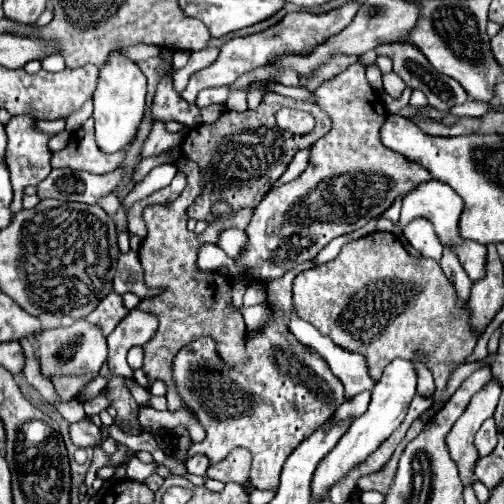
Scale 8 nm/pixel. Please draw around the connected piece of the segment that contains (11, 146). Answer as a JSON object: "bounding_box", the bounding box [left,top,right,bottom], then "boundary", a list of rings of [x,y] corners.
{"bounding_box":[5,116,51,212],"boundary":[[[13,116],[13,118],[9,118],[9,122],[5,124],[5,132],[9,136],[5,162],[7,162],[9,174],[11,174],[11,184],[13,184],[11,212],[19,212],[21,210],[21,198],[23,198],[25,186],[37,186],[51,172],[51,164],[49,164],[51,152],[47,148],[49,134],[41,134],[41,132],[33,130],[33,118],[31,116]]]}

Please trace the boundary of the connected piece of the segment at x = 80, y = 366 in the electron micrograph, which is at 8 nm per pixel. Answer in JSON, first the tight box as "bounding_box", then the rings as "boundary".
{"bounding_box":[37,320,107,378],"boundary":[[[77,320],[71,326],[59,326],[51,330],[41,330],[37,336],[37,360],[41,366],[41,374],[45,378],[53,376],[83,376],[97,374],[107,360],[107,342],[101,334],[101,328],[87,324],[85,320]]]}

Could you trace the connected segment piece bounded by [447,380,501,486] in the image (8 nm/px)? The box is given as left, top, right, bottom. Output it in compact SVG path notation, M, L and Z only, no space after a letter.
M493 380L487 388L483 388L467 406L467 410L461 414L461 418L455 422L447 436L447 448L451 452L451 458L455 460L459 468L459 476L463 486L473 484L475 476L475 466L479 460L479 452L473 444L477 430L481 424L493 416L497 400L501 394L501 386Z

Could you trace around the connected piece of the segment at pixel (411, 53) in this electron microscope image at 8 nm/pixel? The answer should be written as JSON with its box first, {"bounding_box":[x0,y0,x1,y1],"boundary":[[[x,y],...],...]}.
{"bounding_box":[375,42,469,112],"boundary":[[[409,42],[383,44],[383,46],[377,46],[375,52],[377,52],[377,56],[389,56],[389,58],[393,60],[393,72],[397,72],[409,88],[421,90],[421,92],[427,96],[431,108],[435,108],[435,110],[439,110],[439,112],[449,112],[453,106],[465,104],[465,102],[469,100],[469,96],[465,94],[463,86],[461,86],[457,80],[453,80],[453,78],[449,78],[449,76],[437,72],[437,70],[429,64],[429,60],[425,58],[425,54],[421,54],[421,50],[419,50],[415,44],[409,44]]]}

